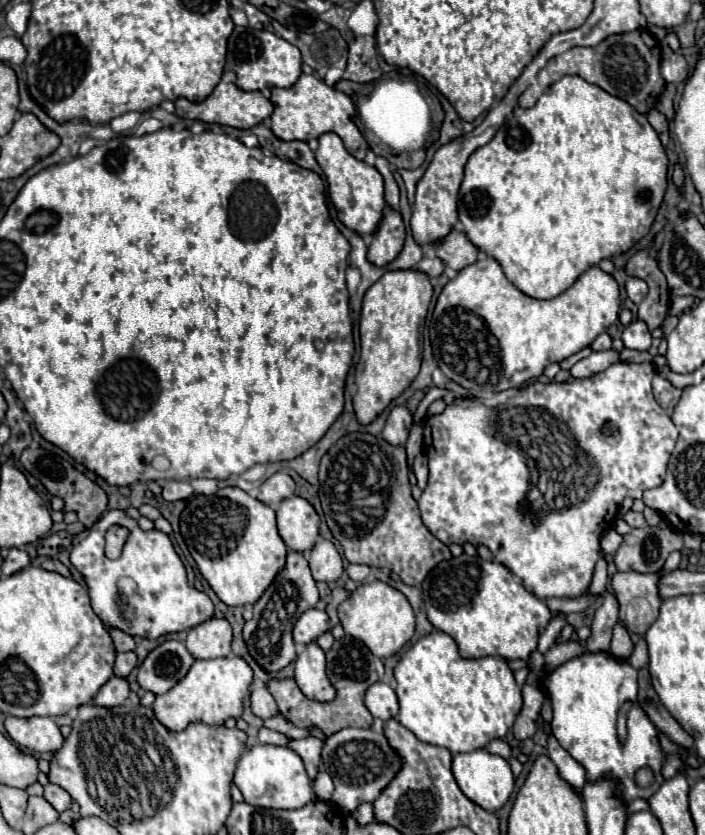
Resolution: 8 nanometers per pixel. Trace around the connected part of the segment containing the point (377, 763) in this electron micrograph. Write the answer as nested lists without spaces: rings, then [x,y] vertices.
[[[344,729],[330,735],[322,749],[322,763],[336,785],[330,801],[344,815],[356,811],[364,801],[374,801],[402,767],[402,759],[392,751],[384,735],[374,729]]]

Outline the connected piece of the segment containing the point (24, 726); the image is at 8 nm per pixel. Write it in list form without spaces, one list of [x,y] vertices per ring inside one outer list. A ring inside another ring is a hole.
[[[6,717],[8,735],[22,747],[34,753],[54,753],[62,747],[64,737],[50,717]]]

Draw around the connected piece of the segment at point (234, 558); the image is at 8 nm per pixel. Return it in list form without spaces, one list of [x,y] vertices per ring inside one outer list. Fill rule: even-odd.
[[[224,487],[210,497],[192,495],[180,515],[180,533],[202,577],[230,607],[260,599],[268,583],[276,577],[276,571],[284,567],[288,553],[276,529],[274,509],[250,497],[240,487]]]

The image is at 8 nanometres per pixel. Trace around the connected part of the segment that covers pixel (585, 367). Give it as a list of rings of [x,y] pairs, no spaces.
[[[612,349],[592,353],[590,357],[586,357],[586,359],[578,361],[578,363],[570,369],[570,373],[572,373],[574,377],[578,377],[578,379],[582,379],[582,377],[590,377],[590,375],[600,373],[600,371],[608,369],[610,365],[618,363],[618,361],[620,361],[620,359],[618,359],[618,355],[620,355],[620,353],[618,353],[618,351],[612,351]]]

